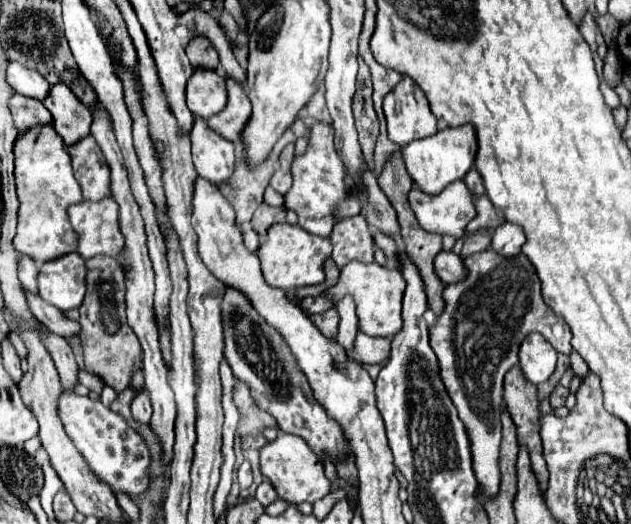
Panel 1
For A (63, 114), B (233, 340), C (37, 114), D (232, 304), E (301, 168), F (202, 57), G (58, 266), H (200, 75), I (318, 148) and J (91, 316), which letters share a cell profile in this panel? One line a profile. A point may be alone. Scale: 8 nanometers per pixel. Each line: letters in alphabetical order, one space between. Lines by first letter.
A
B D
C
E I
F
G
H
J

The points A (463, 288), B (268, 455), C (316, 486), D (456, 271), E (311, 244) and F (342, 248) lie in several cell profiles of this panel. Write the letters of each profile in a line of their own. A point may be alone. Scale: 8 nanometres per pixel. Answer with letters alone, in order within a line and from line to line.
A
B C
D
E
F

